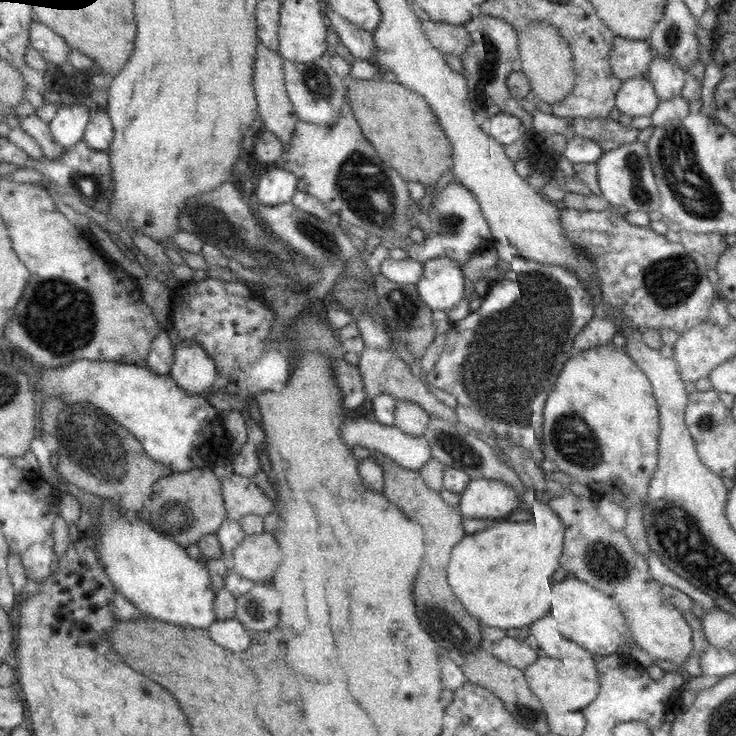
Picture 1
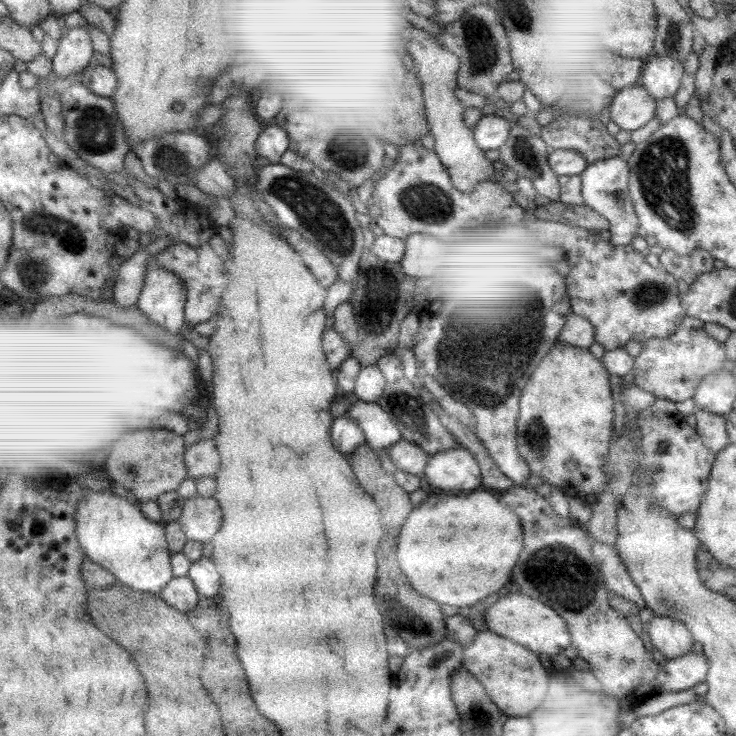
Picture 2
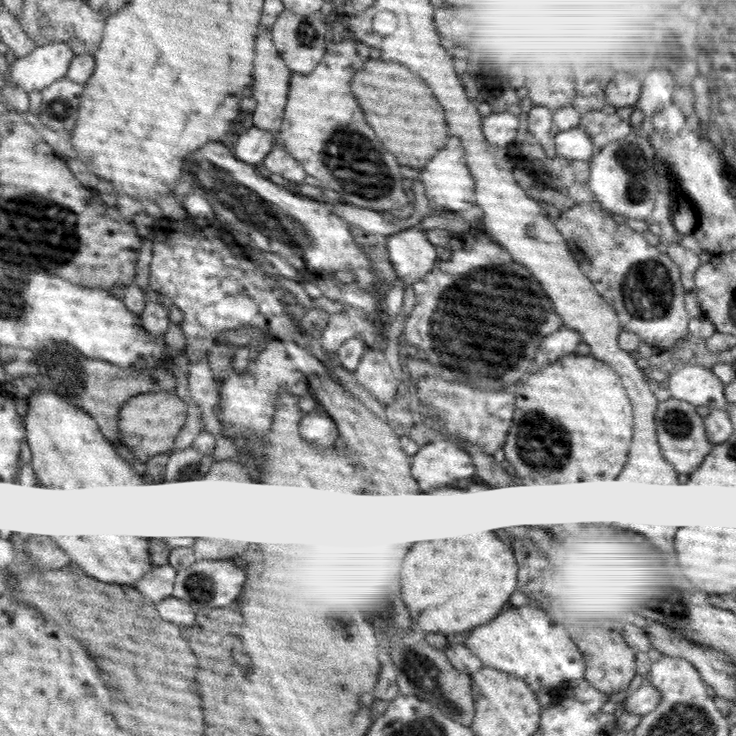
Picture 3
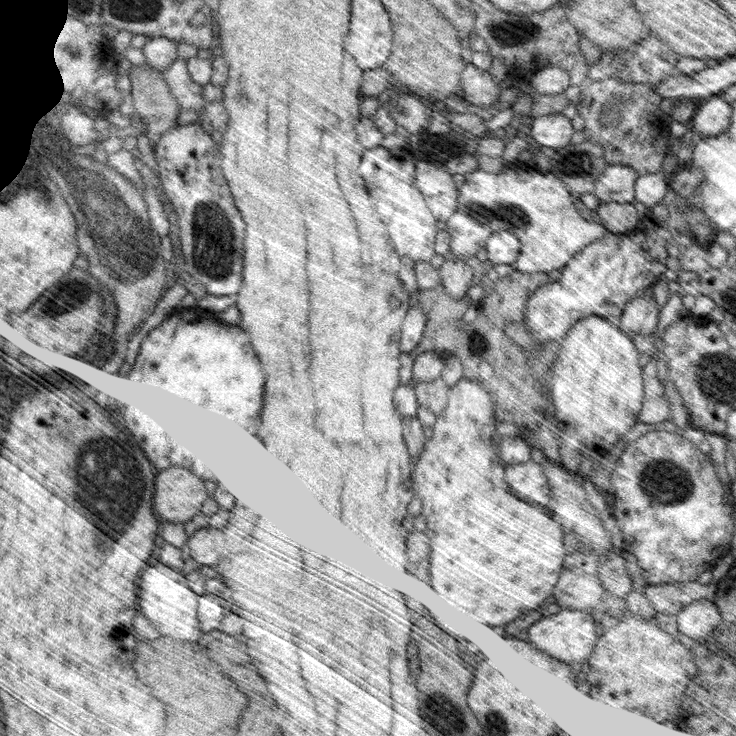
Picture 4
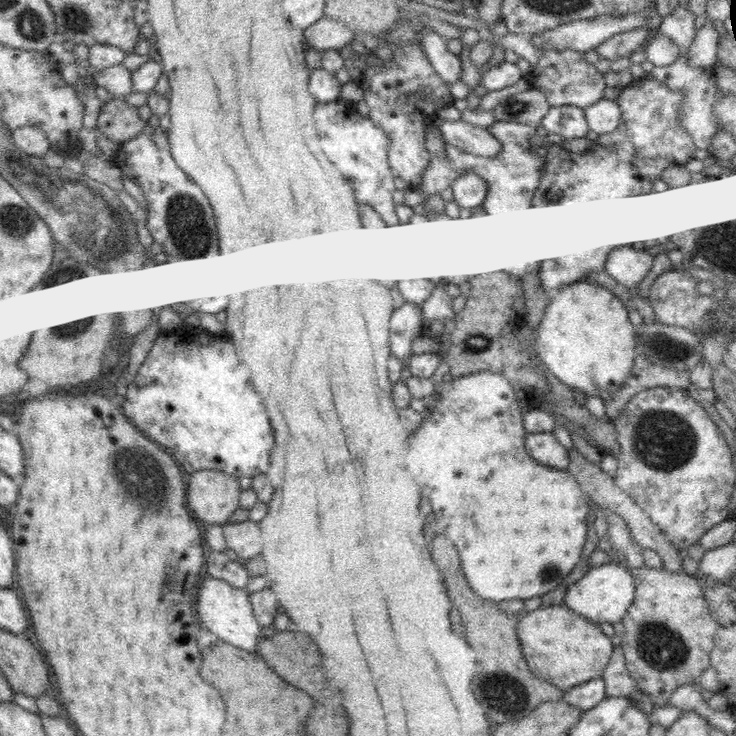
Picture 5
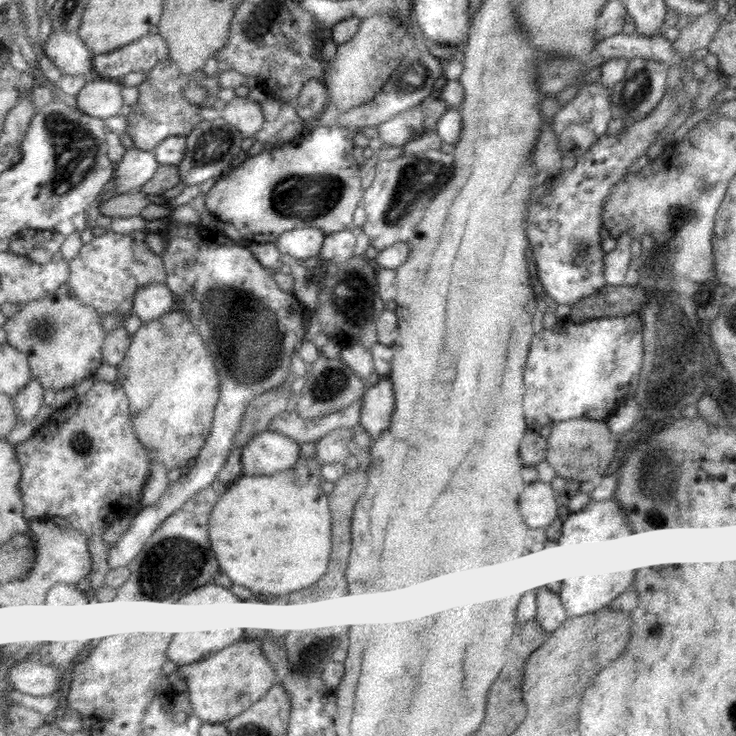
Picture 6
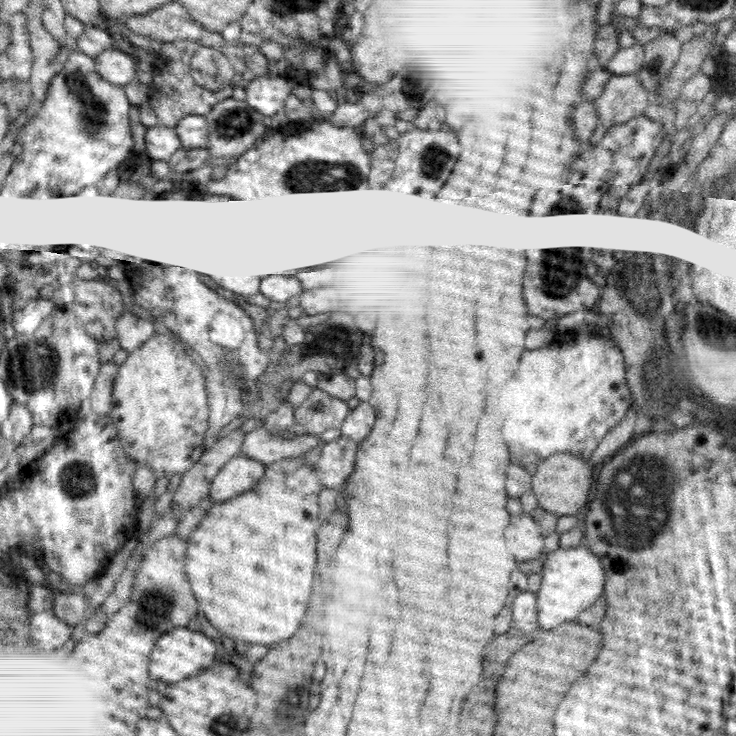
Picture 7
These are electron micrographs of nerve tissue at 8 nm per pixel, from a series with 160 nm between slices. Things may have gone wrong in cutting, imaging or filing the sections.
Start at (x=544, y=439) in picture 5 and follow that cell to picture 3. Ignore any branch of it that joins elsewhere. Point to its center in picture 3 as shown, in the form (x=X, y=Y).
(x=435, y=465)

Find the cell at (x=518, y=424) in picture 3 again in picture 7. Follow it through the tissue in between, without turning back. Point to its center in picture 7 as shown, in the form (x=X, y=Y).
(x=159, y=400)

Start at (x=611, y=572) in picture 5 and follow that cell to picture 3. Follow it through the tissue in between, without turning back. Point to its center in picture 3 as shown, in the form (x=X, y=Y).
(x=524, y=642)

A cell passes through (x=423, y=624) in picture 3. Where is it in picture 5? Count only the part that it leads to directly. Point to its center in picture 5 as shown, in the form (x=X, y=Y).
(x=518, y=526)

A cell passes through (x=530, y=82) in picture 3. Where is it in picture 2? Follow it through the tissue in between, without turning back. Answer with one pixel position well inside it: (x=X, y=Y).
(x=541, y=45)

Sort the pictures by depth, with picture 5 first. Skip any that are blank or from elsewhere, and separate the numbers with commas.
5, 4, 7, 6, 2, 1, 3

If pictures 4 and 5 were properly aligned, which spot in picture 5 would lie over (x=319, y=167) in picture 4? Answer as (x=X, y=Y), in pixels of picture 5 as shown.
(x=274, y=133)

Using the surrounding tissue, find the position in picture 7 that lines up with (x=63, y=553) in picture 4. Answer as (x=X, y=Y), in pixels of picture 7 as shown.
(x=668, y=556)

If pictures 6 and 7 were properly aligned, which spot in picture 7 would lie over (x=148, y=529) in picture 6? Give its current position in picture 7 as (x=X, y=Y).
(x=132, y=565)

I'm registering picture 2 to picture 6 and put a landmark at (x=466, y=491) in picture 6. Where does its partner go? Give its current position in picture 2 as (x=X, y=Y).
(x=268, y=504)

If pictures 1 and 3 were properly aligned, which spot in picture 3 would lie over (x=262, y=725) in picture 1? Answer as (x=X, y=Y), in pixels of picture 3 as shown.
(x=201, y=706)

